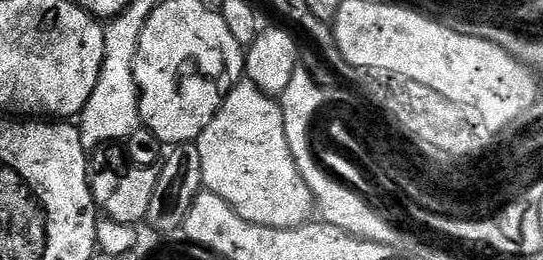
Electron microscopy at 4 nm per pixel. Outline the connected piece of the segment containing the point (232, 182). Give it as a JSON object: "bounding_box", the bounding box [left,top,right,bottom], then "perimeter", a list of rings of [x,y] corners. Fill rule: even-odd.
{"bounding_box":[197,79,316,229],"perimeter":[[[243,79],[228,91],[212,122],[198,137],[197,144],[201,155],[202,188],[213,195],[221,195],[221,199],[225,199],[225,203],[229,203],[229,207],[233,207],[243,221],[261,227],[295,229],[312,220],[316,212],[314,195],[301,177],[293,152],[289,149],[278,100],[262,93],[252,81]]]}

